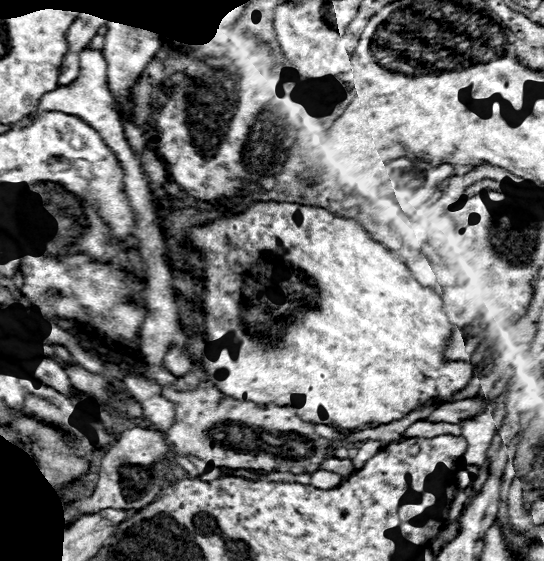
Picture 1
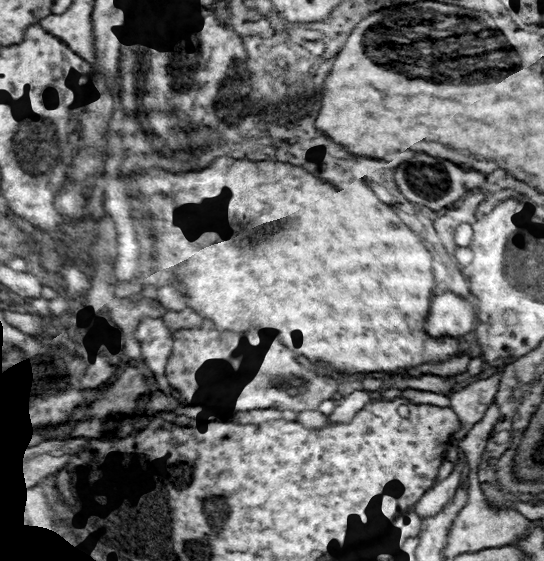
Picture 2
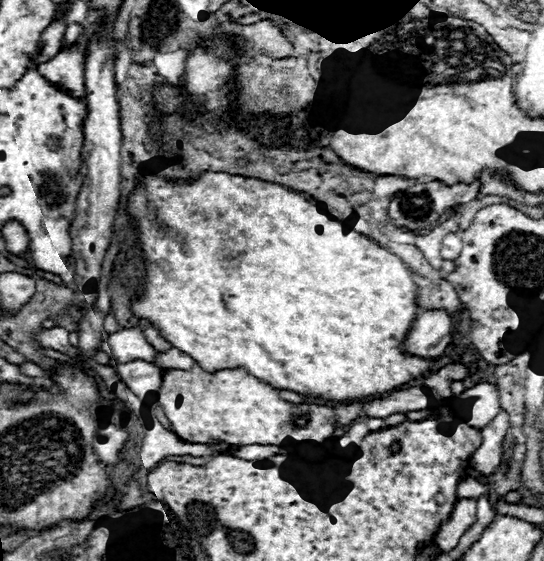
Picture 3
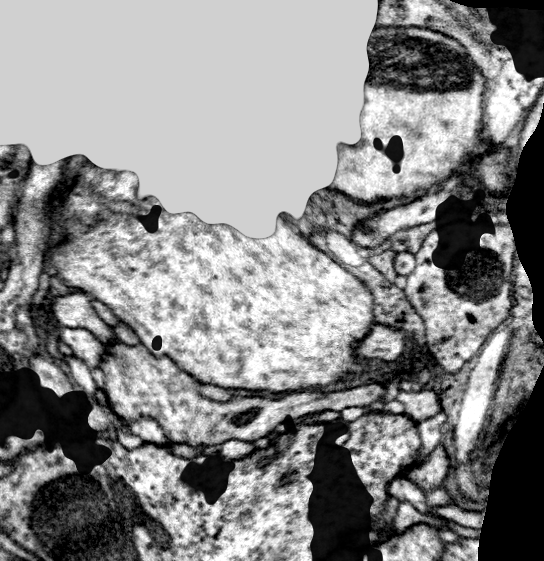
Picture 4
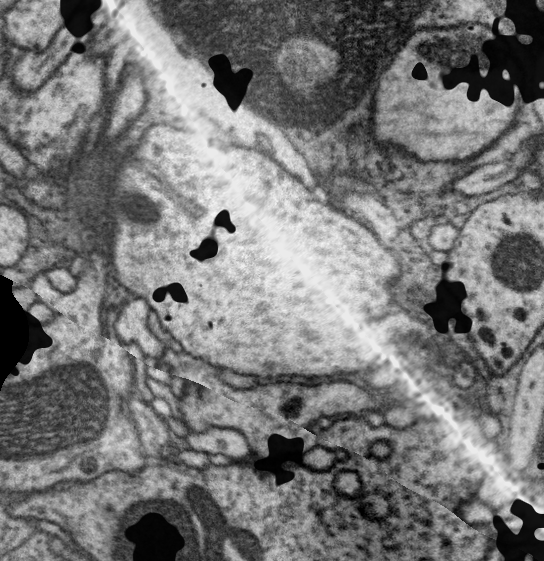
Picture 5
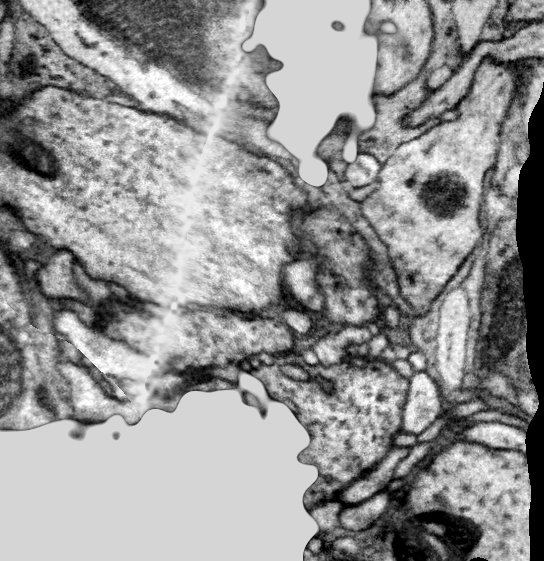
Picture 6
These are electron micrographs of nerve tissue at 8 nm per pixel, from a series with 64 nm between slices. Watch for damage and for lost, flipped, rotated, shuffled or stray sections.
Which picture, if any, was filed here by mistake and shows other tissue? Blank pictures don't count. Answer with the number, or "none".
none

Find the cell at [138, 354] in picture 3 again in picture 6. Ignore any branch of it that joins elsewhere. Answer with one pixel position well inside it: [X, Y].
[56, 278]

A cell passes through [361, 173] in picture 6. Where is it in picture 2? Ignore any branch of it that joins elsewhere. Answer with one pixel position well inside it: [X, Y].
[465, 234]

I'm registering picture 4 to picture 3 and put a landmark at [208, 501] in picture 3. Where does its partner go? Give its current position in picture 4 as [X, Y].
[137, 489]

